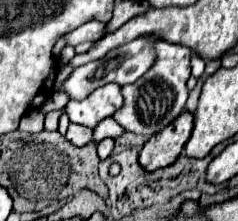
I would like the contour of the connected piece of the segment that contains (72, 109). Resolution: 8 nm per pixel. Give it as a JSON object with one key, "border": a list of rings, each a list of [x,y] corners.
{"border":[[[106,85],[102,89],[96,89],[92,95],[88,95],[83,101],[70,100],[65,111],[72,123],[86,125],[94,129],[102,119],[112,117],[116,109],[122,105],[122,95],[118,85]]]}

